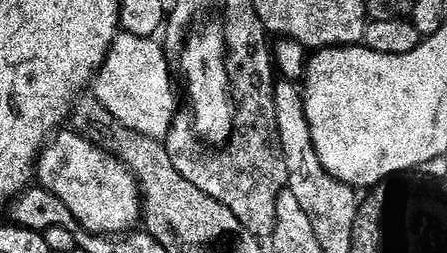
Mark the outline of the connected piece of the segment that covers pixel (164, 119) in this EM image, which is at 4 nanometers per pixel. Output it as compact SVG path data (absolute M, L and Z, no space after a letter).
M126 33L116 35L103 66L94 76L93 95L121 125L148 135L150 139L163 141L175 120L177 108L175 93L171 89L171 67L167 64L169 55L155 42L154 38L133 37Z

